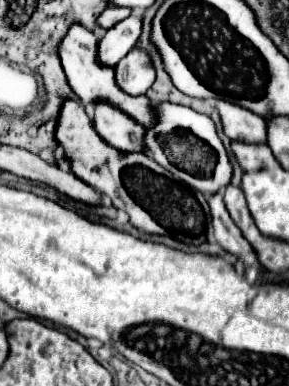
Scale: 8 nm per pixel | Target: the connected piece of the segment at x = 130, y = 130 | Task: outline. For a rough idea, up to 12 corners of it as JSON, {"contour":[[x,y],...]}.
{"contour":[[109,103],[95,107],[95,131],[123,153],[143,153],[143,127]]}

